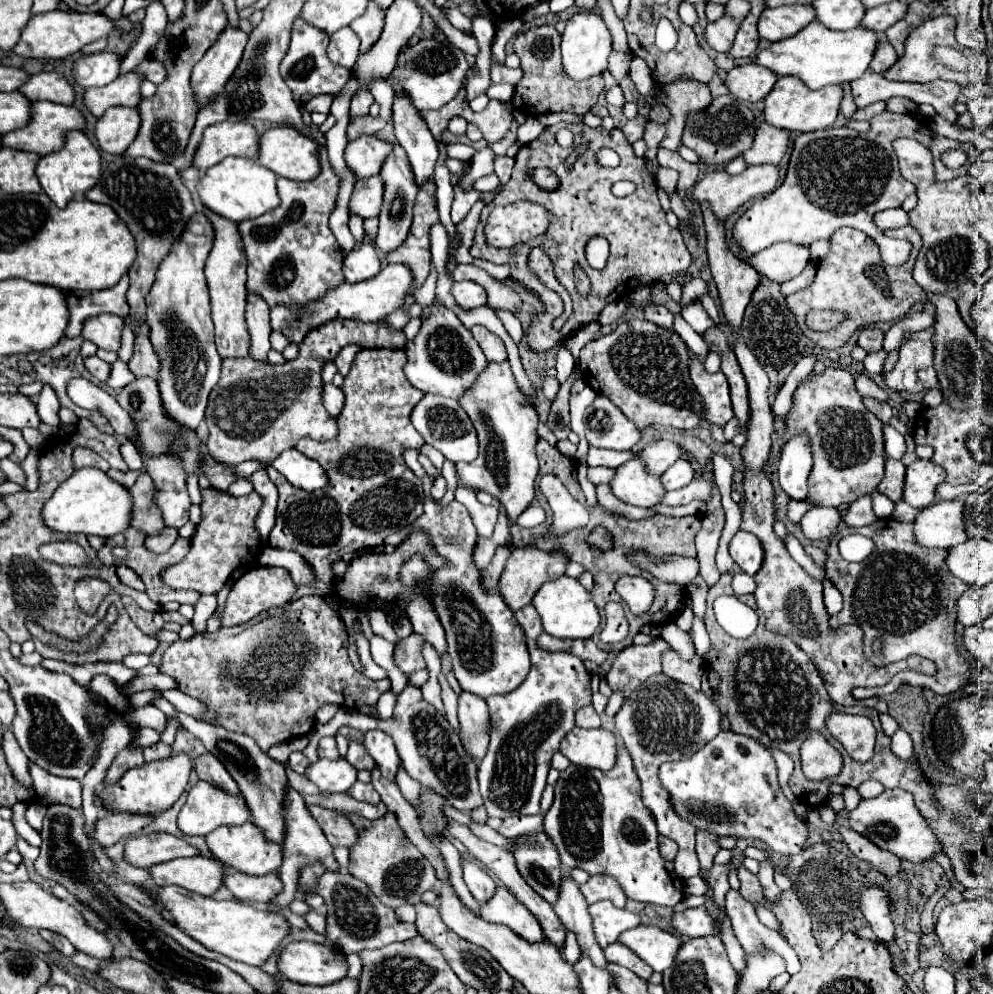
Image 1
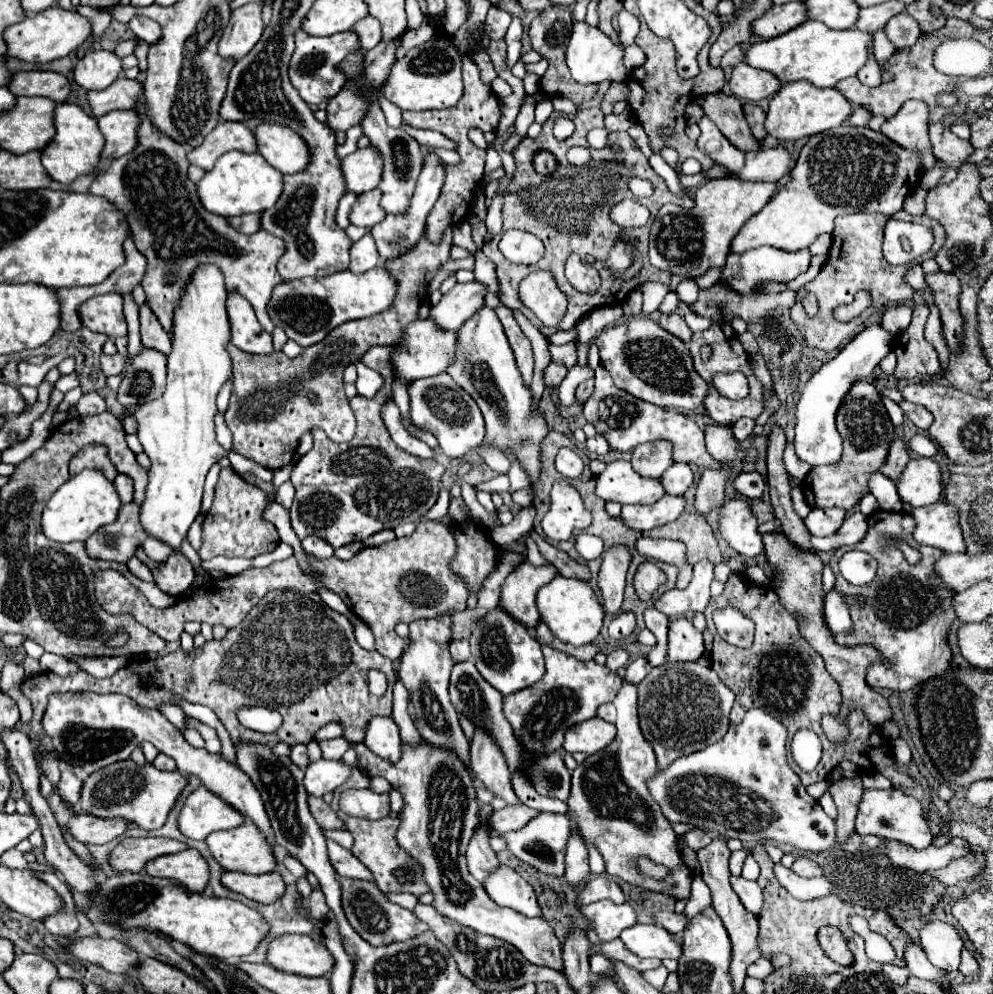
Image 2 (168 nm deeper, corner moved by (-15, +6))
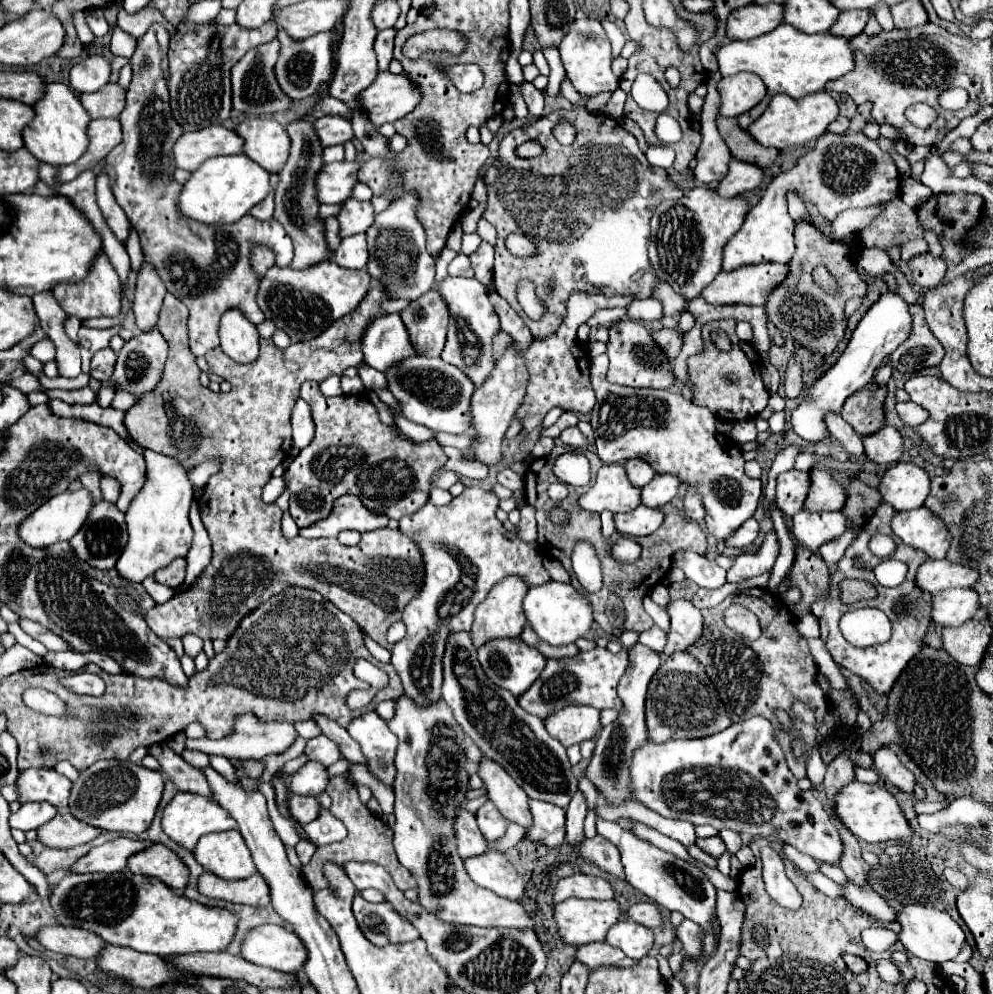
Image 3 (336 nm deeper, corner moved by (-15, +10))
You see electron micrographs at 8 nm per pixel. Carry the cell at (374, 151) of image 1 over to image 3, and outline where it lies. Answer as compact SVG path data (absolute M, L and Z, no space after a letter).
M339 161L339 163L323 165L323 169L319 171L315 179L315 187L317 187L315 199L321 205L325 203L335 205L335 203L349 199L357 183L357 171L359 171L359 165L355 161L353 163Z

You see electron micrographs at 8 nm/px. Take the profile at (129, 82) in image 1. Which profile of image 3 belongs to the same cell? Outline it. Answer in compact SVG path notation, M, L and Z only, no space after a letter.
M107 83L103 89L95 93L79 95L79 99L91 119L119 117L119 113L125 107L125 89L117 83Z

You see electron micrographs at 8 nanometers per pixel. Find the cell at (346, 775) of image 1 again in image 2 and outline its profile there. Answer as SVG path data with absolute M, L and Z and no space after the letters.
M319 759L305 769L305 789L309 795L323 797L329 791L335 791L351 777L353 767L345 761L327 761Z

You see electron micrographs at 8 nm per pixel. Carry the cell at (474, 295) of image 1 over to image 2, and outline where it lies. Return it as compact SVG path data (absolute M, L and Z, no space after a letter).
M481 281L457 283L435 307L431 307L431 319L435 319L441 329L459 331L459 325L463 325L471 313L479 313L479 309L485 305L485 295L487 285Z

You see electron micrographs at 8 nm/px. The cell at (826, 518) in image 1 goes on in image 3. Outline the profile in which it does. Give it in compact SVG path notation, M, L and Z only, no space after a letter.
M841 511L835 513L797 513L793 517L793 537L805 549L817 553L821 545L833 541L847 527L847 519Z

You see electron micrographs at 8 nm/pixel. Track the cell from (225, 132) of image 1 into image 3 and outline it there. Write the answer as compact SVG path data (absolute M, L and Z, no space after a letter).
M207 127L195 133L183 133L173 145L177 169L195 171L205 159L217 155L237 155L243 151L243 139L225 127Z

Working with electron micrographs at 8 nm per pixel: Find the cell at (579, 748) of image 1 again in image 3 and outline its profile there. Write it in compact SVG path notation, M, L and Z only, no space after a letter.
M571 705L567 709L559 709L551 713L551 717L545 717L543 723L547 733L565 747L593 739L601 729L599 709L587 705Z

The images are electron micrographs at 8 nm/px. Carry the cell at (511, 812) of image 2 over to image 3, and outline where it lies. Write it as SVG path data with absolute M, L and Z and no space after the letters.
M487 801L485 805L481 805L475 813L477 817L477 825L483 833L483 837L487 841L497 841L505 835L507 831L507 821L505 817L499 813L499 809L495 809L495 805L491 801Z

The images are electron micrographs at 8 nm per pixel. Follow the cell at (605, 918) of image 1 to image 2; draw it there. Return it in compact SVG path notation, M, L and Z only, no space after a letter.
M595 901L591 905L581 907L587 921L593 921L597 927L597 935L601 941L611 941L621 935L623 929L633 927L637 923L637 913L629 903L617 905L613 901Z

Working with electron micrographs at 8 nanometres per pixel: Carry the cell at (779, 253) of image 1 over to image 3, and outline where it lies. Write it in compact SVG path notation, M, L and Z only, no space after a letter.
M759 263L759 265L747 265L739 267L731 273L721 271L711 285L707 285L701 293L701 297L711 305L763 305L767 295L787 277L789 267L783 263Z

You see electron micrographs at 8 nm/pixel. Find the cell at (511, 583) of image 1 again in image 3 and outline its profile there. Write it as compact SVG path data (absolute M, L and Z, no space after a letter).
M507 577L507 579L499 581L499 585L495 585L495 589L491 589L487 599L475 609L475 621L473 621L473 629L471 629L471 639L473 639L473 645L477 649L481 645L485 645L485 641L505 639L505 637L519 637L521 635L523 625L525 625L521 601L523 601L525 593L527 593L527 583L521 581L519 577Z

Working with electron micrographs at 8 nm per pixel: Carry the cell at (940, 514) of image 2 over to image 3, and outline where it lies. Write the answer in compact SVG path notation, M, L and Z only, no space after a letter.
M919 507L913 511L895 513L891 519L891 529L905 545L923 551L929 559L945 559L951 535L941 519L929 509Z

